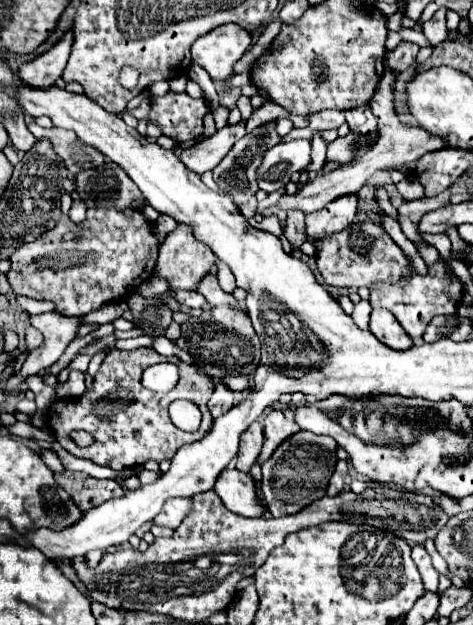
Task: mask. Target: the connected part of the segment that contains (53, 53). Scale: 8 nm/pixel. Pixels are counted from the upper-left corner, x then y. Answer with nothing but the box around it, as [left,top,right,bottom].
[19,30,73,88]

